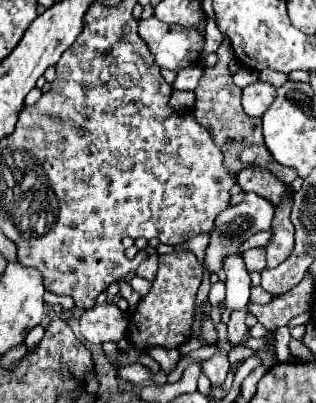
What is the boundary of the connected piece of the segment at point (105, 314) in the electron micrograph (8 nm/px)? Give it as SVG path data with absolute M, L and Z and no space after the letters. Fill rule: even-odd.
M106 301L82 313L80 317L80 333L86 341L102 345L108 341L120 341L126 333L128 321L124 319L124 311L118 309L114 301Z

